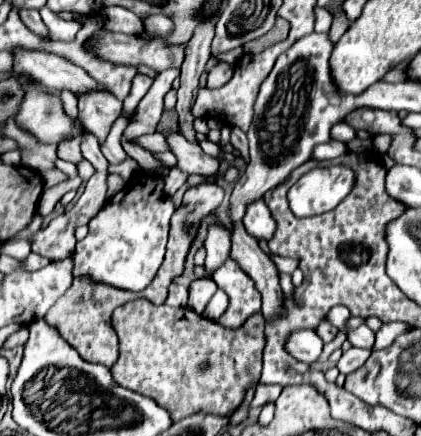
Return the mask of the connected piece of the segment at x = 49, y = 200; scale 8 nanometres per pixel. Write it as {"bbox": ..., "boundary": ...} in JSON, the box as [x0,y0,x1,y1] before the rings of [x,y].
{"bbox":[37,177,82,217],"boundary":[[[76,177],[56,186],[47,189],[45,188],[38,201],[37,210],[43,217],[47,216],[54,210],[55,205],[60,201],[65,192],[71,190],[76,191],[81,183],[82,179],[80,177]]]}

